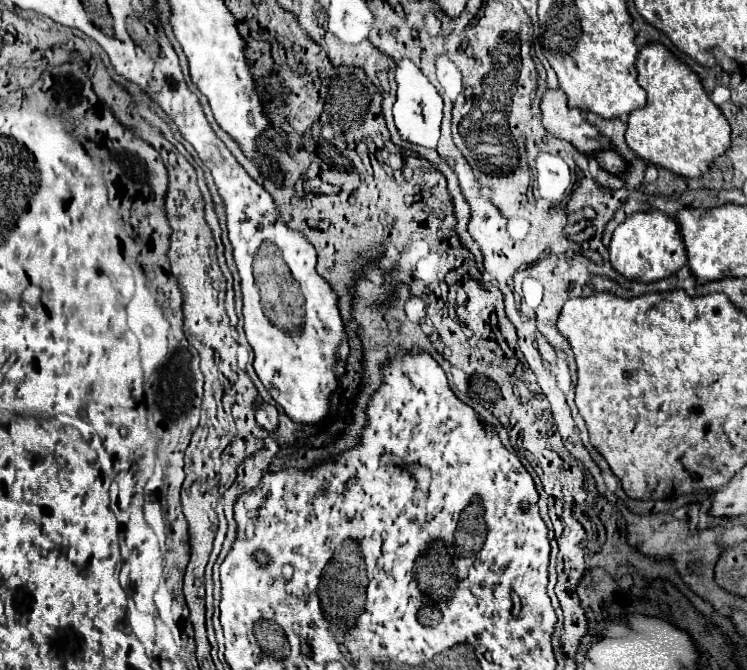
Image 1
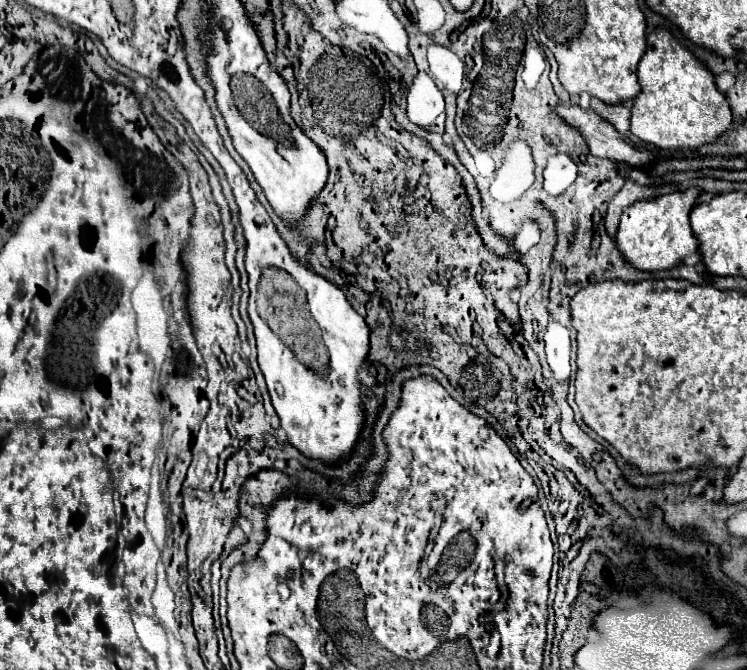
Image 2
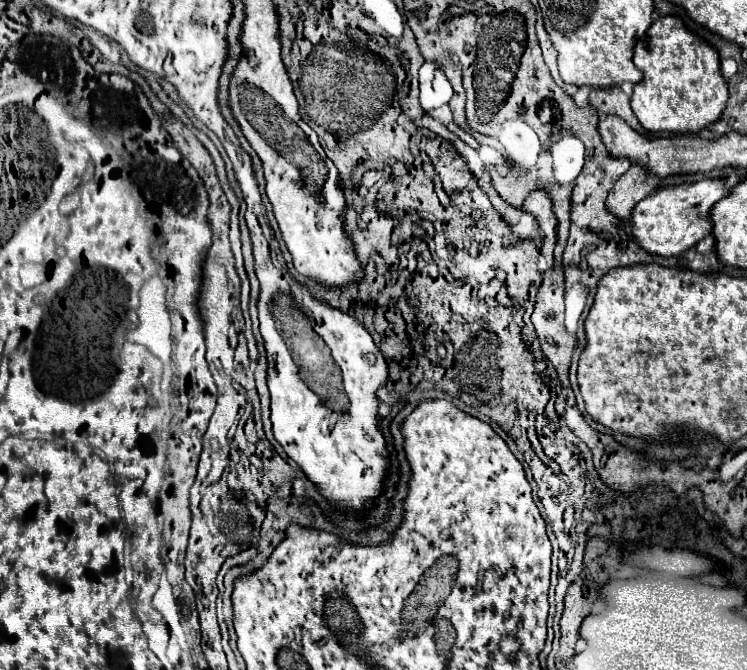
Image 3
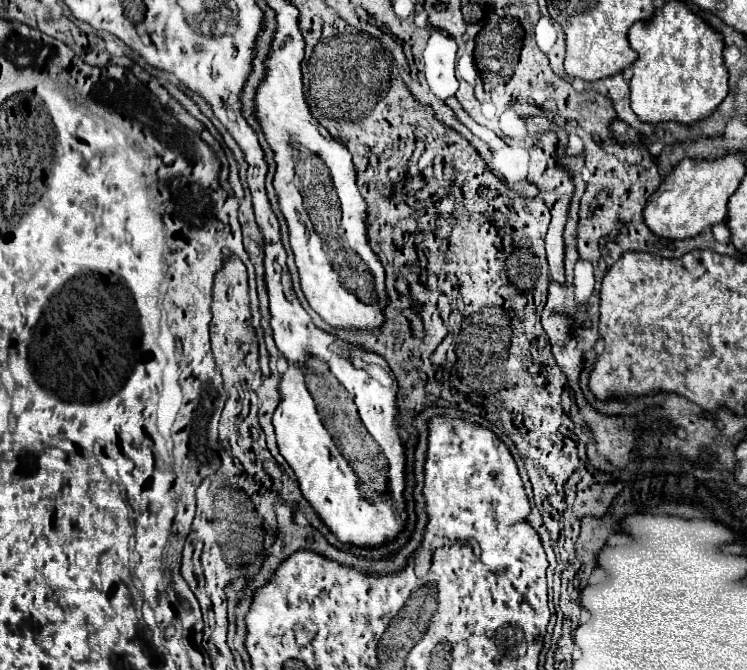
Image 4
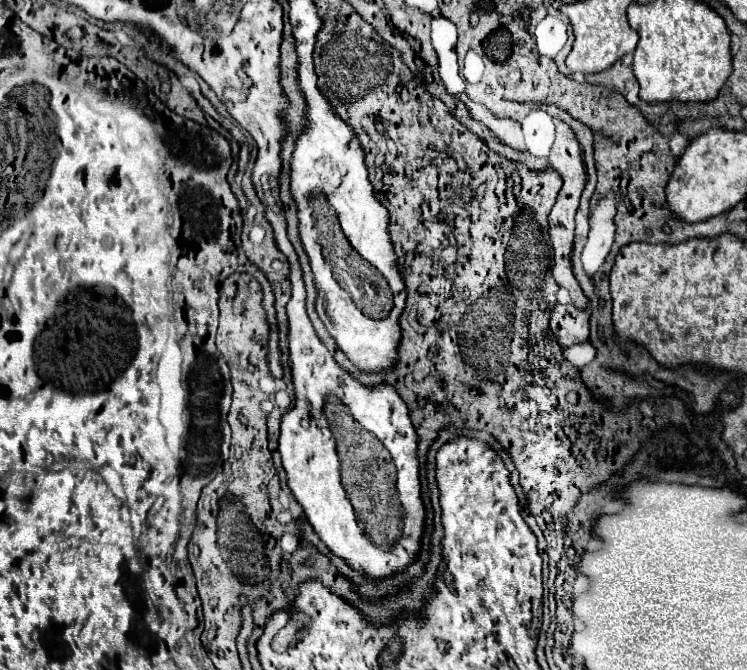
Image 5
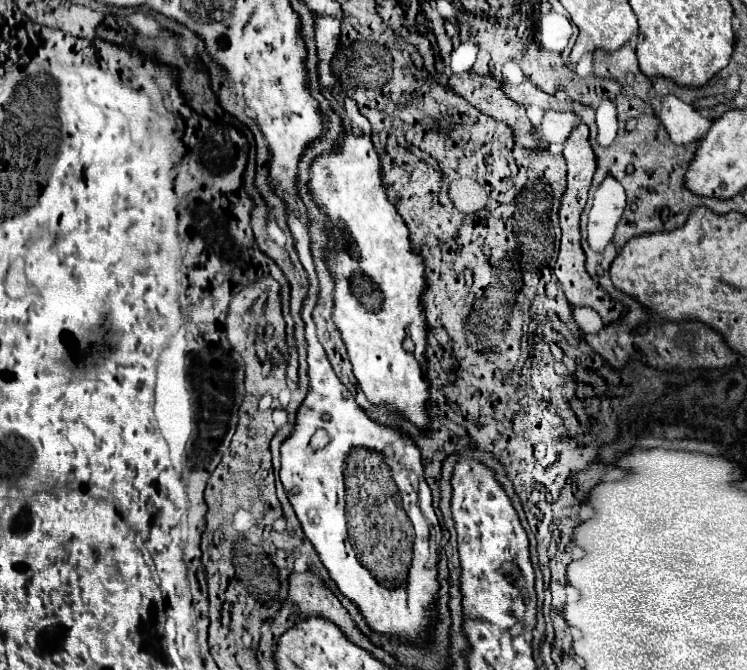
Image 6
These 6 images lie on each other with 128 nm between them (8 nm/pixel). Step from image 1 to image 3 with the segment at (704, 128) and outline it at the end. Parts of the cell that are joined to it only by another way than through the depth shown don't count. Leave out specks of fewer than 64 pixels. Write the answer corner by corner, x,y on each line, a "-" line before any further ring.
660,16
648,32
634,46
634,64
644,72
644,78
634,84
632,110
644,130
648,132
700,132
722,116
722,110
728,102
728,82
720,72
718,50
710,46
700,36
692,34
678,16

